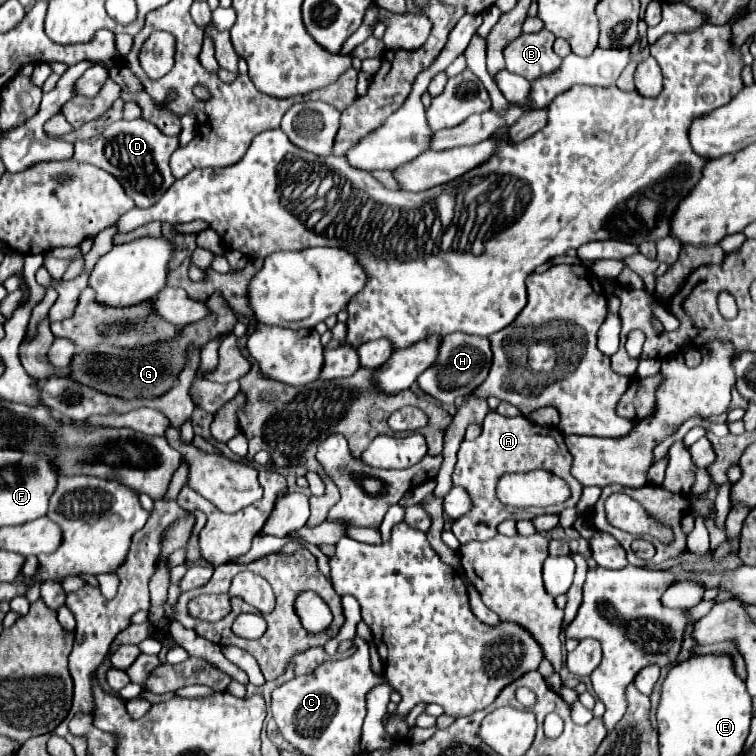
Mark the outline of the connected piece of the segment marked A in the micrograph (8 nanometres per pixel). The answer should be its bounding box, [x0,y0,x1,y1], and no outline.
[452,412,582,544]

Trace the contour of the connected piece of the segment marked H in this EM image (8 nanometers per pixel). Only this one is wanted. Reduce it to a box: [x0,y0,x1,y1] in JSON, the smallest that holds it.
[418,332,492,402]

